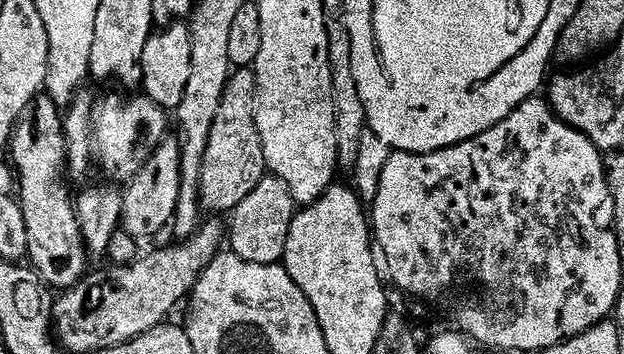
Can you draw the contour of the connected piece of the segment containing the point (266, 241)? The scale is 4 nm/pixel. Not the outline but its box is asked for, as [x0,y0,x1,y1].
[230,175,297,265]

